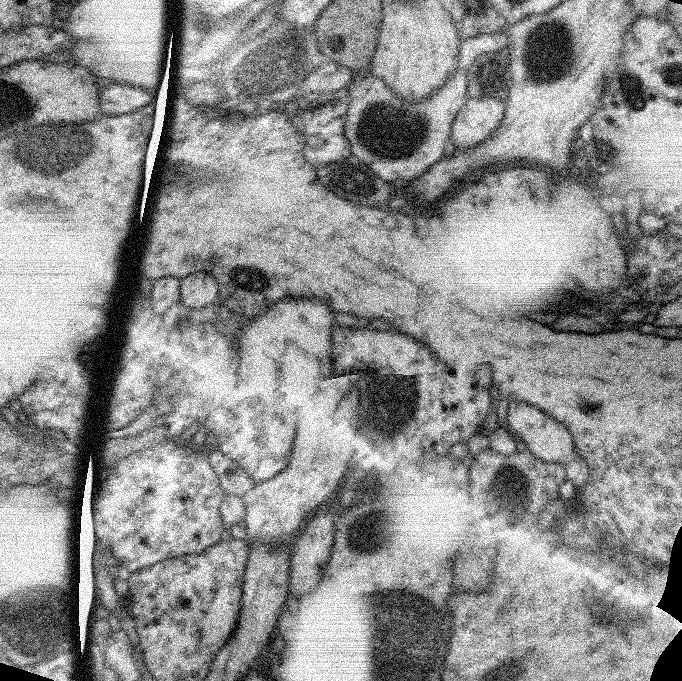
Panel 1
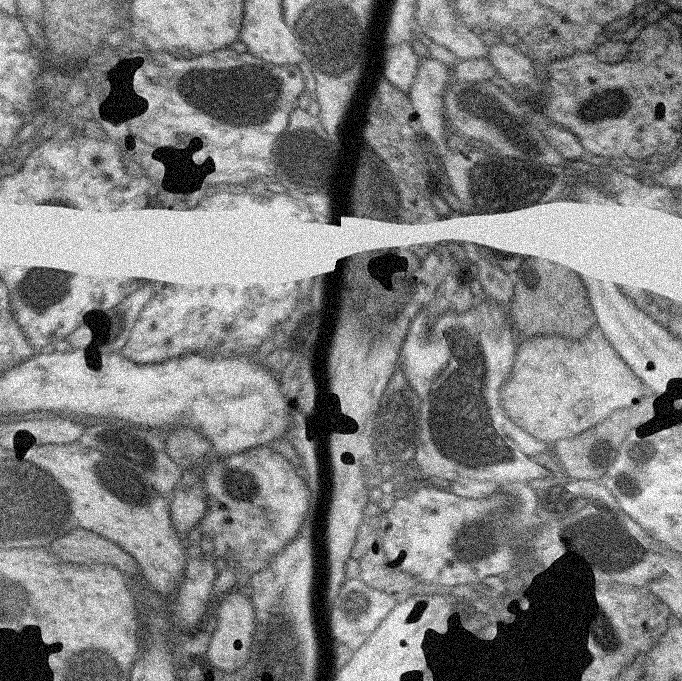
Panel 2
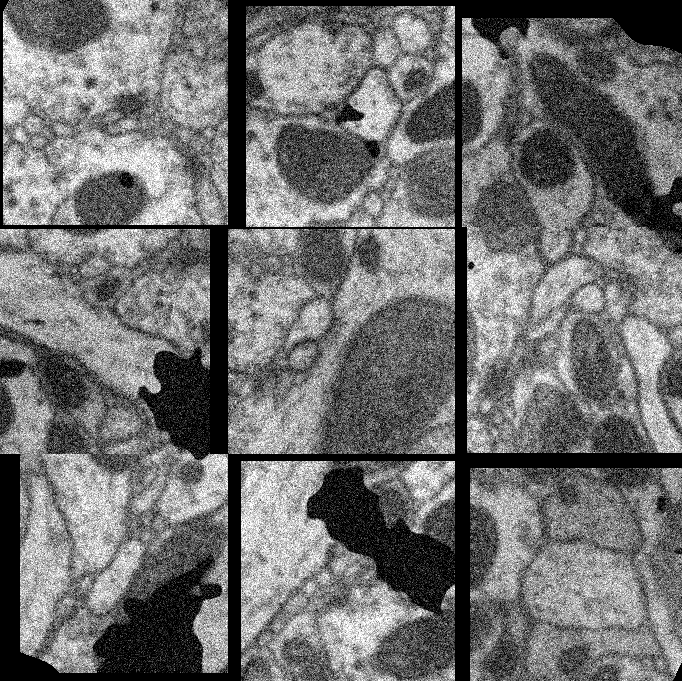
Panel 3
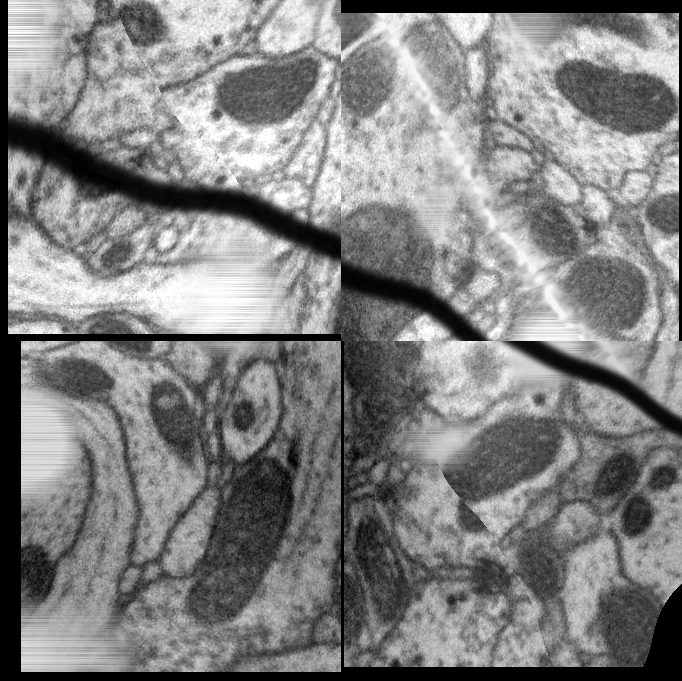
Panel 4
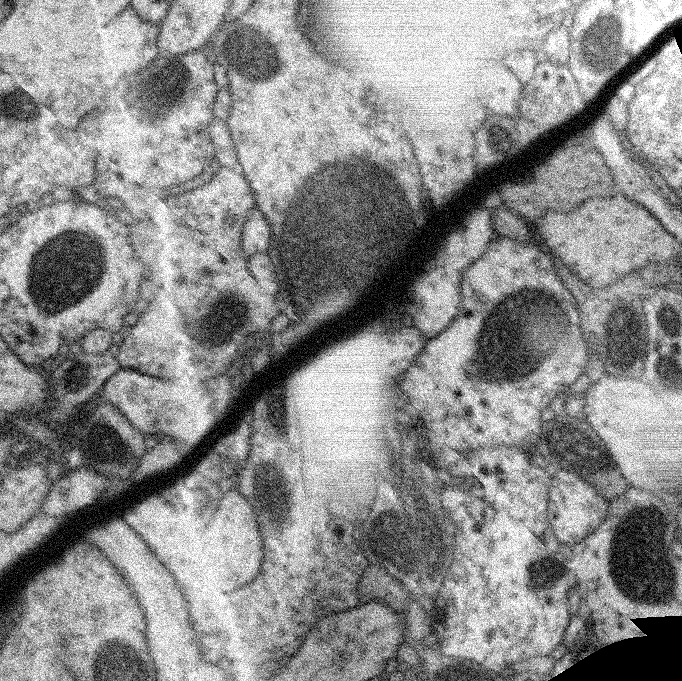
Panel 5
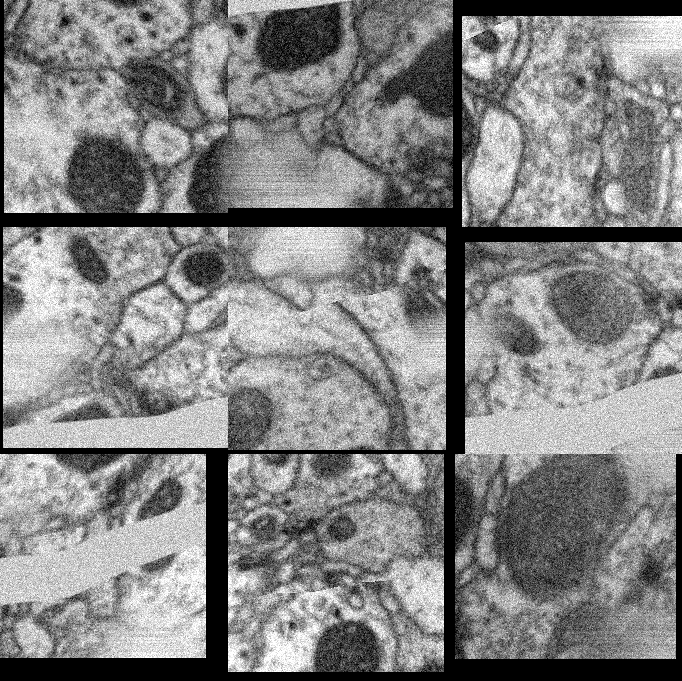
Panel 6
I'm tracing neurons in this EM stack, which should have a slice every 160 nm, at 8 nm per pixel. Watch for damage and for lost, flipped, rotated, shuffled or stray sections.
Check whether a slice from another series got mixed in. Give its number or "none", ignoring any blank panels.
none

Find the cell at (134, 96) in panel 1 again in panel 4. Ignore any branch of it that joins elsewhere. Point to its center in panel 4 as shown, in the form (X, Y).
(477, 65)

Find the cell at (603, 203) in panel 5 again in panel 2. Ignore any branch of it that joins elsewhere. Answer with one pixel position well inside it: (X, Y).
(554, 393)

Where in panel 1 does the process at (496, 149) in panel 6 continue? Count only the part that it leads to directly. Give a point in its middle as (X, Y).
(547, 437)

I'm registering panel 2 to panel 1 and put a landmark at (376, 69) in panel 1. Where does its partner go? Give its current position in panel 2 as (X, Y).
(514, 346)

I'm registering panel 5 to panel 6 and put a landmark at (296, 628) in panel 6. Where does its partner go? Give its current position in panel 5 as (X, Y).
(461, 295)

